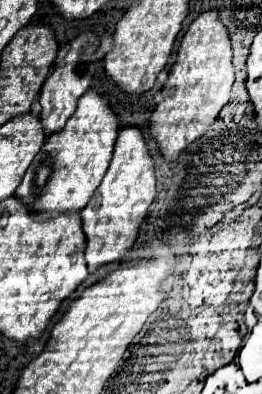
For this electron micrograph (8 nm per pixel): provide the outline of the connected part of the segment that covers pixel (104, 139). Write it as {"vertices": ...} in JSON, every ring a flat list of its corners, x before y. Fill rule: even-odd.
{"vertices":[[90,88,82,94,78,108,66,126,60,132,46,136,46,142,28,166,16,196,36,212,44,214,44,218,56,216,56,212,82,210,108,170,118,128,118,116,112,112,106,98]]}

